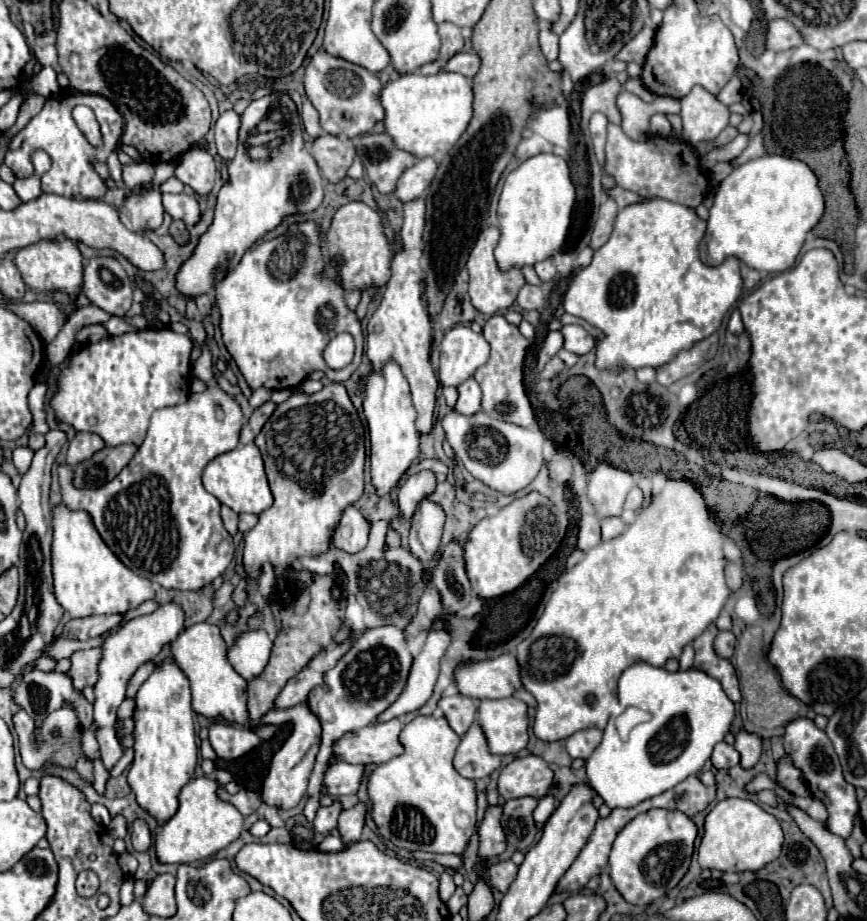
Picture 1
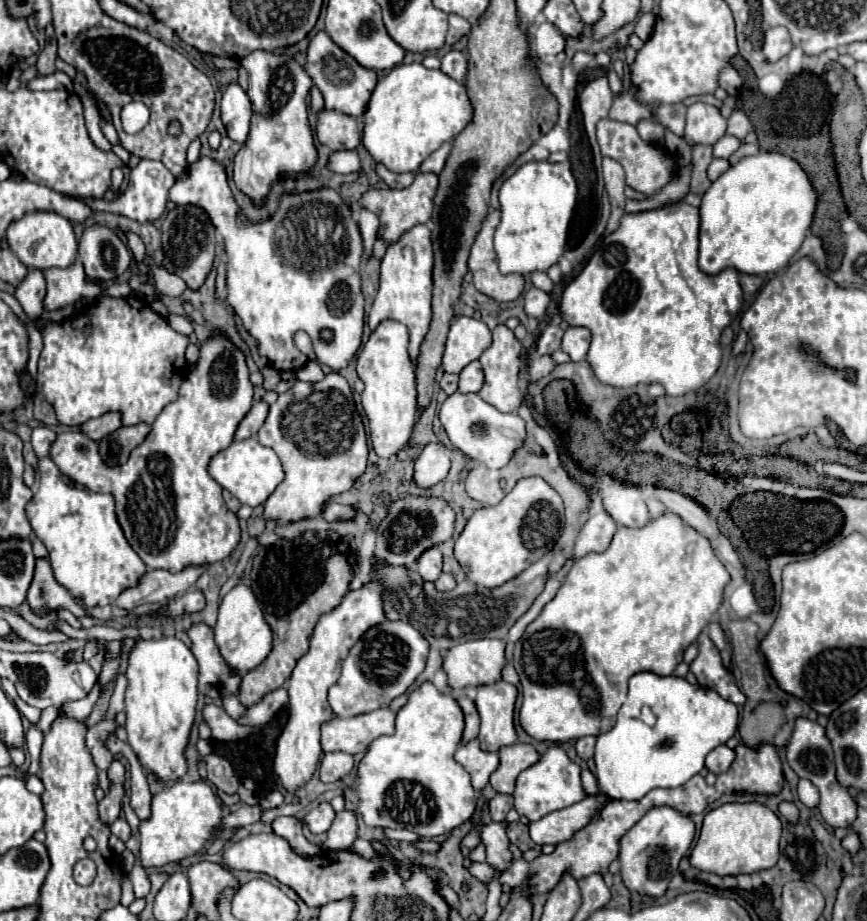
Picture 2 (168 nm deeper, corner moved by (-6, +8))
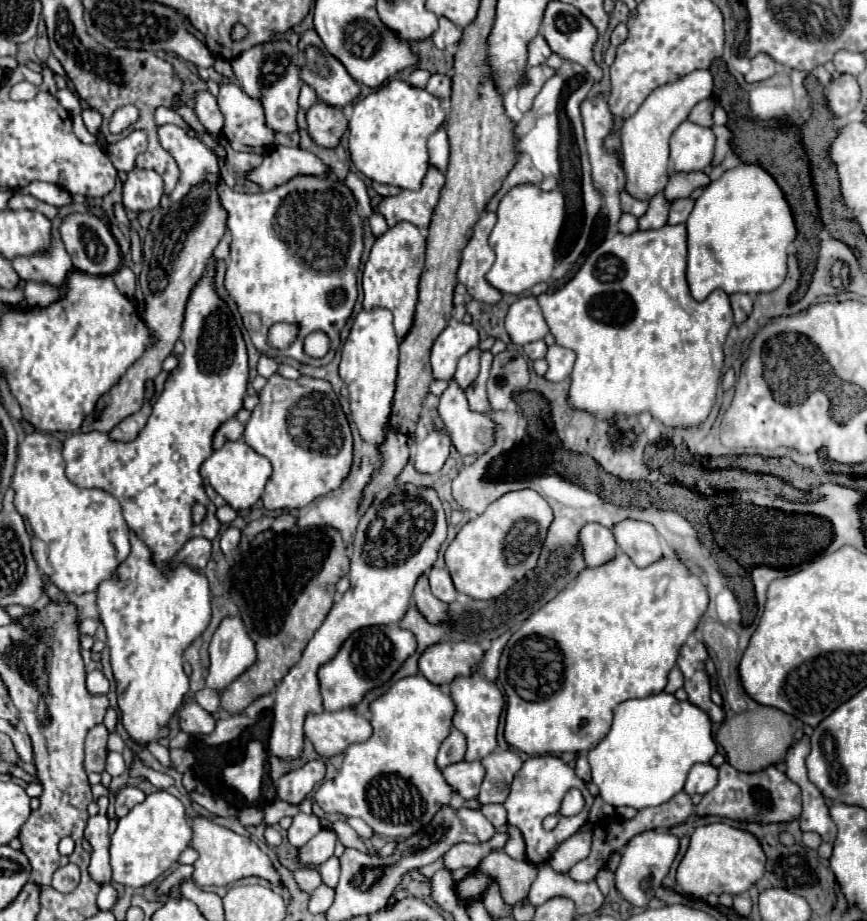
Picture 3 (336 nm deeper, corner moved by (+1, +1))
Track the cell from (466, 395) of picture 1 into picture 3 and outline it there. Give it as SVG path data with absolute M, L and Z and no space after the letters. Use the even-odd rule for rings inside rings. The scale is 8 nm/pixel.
M473 348L471 352L467 352L467 356L463 356L461 360L459 360L459 364L457 364L457 372L455 372L455 376L453 376L453 380L459 384L459 388L469 388L473 382L475 382L475 378L477 378L477 374L479 374L479 348Z

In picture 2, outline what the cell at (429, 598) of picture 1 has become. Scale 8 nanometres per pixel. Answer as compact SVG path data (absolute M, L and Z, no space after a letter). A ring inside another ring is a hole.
M442 573L434 585L436 585L438 591L450 591L450 589L456 587L456 579L454 579L452 573Z

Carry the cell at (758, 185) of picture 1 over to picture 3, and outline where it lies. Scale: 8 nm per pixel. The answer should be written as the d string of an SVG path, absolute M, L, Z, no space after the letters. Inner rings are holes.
M739 164L737 168L733 170L727 170L719 180L711 182L703 194L695 200L695 208L693 212L689 214L687 218L687 282L689 282L689 290L693 294L695 300L705 300L713 290L721 288L725 290L727 294L733 294L733 292L747 292L747 294L759 294L759 292L771 292L775 290L783 280L785 280L785 274L787 274L787 256L789 256L789 246L793 244L797 236L797 228L795 228L795 220L793 220L793 212L791 212L791 206L781 190L781 186L777 184L777 180L759 164Z

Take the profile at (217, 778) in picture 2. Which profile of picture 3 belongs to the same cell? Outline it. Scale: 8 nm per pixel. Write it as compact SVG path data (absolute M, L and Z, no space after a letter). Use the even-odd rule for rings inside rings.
M151 742L149 746L149 752L163 764L163 766L171 766L171 758L169 758L169 750L167 748L163 748L159 742Z

